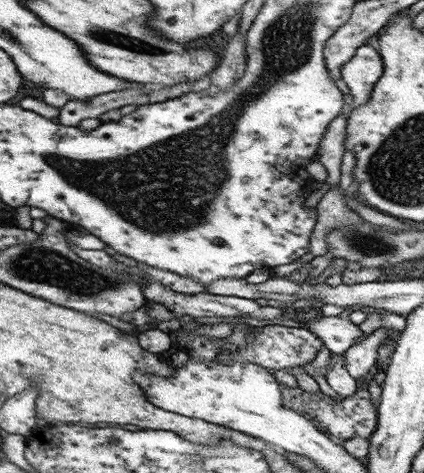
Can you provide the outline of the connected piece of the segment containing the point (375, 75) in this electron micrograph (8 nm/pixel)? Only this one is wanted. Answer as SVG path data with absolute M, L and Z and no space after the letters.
M372 44L358 46L353 56L340 68L341 80L349 88L352 107L361 107L369 100L373 85L383 72L382 60Z

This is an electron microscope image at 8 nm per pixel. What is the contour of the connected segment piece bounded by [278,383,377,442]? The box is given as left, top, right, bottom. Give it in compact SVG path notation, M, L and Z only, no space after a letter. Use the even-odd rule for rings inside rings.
M278 383L281 404L284 408L294 410L297 414L304 416L314 427L321 428L323 433L338 438L341 442L347 438L359 437L368 439L375 431L377 424L376 407L369 401L367 389L357 387L351 396L340 397L339 400L331 398L317 389L315 392L305 392L298 386L293 388Z

